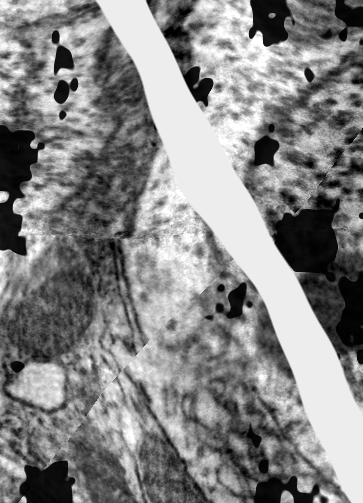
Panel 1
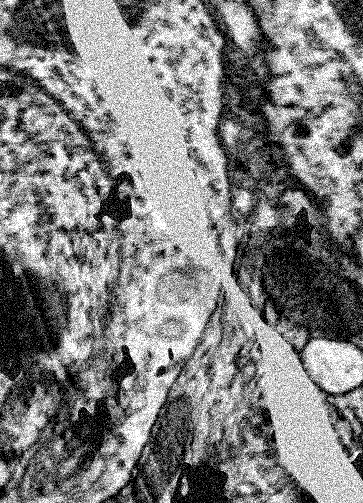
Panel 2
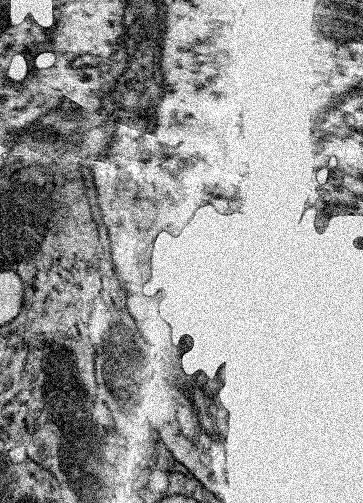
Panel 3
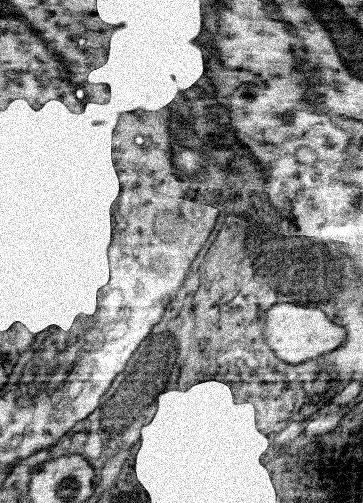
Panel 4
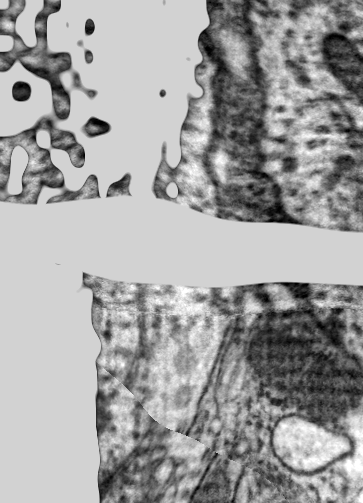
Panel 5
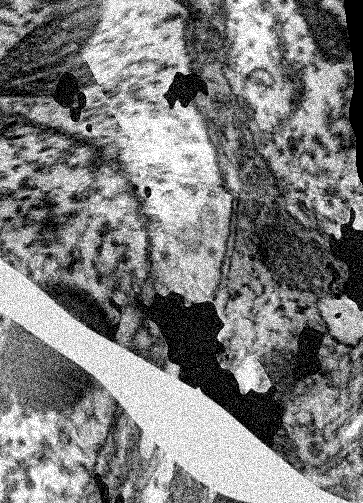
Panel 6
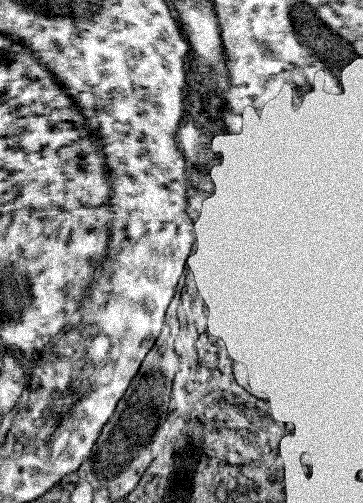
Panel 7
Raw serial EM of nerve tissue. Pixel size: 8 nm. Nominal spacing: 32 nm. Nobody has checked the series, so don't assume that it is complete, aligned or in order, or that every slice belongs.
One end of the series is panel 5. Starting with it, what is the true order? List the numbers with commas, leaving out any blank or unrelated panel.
5, 7, 2, 4, 3, 6, 1

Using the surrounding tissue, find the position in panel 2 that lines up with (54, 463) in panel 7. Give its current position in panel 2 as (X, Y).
(83, 495)

